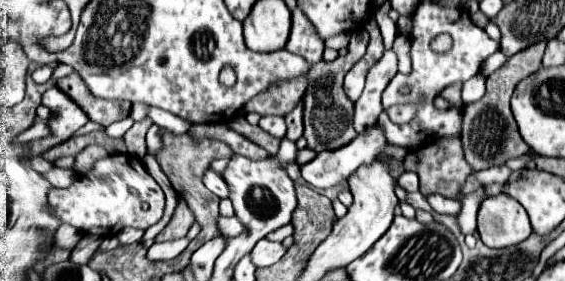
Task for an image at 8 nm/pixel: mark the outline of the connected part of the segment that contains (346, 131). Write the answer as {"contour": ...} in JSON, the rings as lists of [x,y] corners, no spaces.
{"contour":[[[358,29],[358,33],[352,33],[348,53],[344,57],[336,57],[330,63],[320,61],[308,73],[308,87],[302,97],[304,137],[308,141],[308,147],[316,153],[328,151],[328,149],[338,149],[356,137],[356,131],[352,127],[354,103],[346,97],[346,93],[342,89],[342,81],[344,81],[344,75],[352,69],[352,65],[366,53],[366,47],[368,47],[368,33],[364,29]]]}

